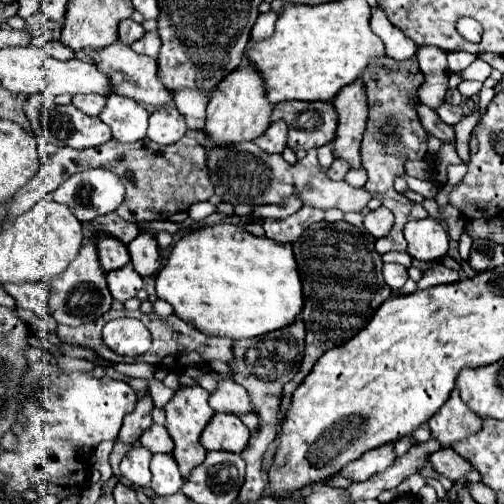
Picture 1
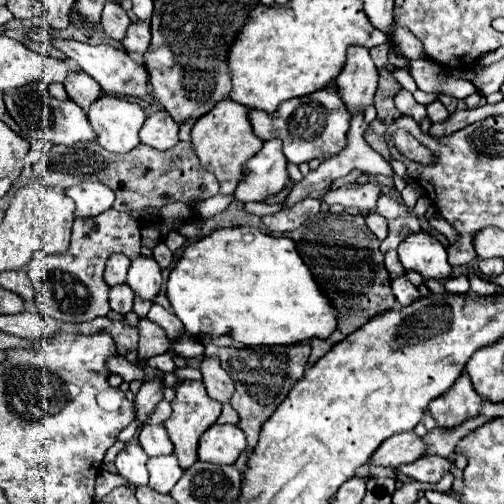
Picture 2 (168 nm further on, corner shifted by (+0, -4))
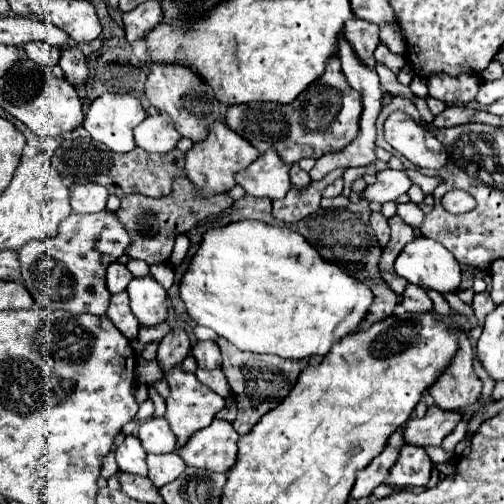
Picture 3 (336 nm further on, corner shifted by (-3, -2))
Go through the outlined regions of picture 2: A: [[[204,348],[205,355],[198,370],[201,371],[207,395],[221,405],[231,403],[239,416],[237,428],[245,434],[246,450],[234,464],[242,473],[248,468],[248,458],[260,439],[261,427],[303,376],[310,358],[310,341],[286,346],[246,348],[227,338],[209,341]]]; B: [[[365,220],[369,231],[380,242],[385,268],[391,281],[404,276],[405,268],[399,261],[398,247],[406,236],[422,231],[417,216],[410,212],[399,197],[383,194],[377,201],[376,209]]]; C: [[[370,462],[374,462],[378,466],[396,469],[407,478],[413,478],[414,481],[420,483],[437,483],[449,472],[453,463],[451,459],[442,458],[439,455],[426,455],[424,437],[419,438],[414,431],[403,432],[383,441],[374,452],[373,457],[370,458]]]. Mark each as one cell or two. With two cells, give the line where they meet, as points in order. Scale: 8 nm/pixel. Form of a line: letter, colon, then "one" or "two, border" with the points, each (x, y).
A: two, border (205, 355), (215, 355), (219, 360), (220, 366), (232, 381), (234, 390), (230, 402)
B: two, border (375, 209), (387, 222), (387, 234), (380, 242)
C: two, border (426, 455), (409, 463), (402, 463), (396, 469)

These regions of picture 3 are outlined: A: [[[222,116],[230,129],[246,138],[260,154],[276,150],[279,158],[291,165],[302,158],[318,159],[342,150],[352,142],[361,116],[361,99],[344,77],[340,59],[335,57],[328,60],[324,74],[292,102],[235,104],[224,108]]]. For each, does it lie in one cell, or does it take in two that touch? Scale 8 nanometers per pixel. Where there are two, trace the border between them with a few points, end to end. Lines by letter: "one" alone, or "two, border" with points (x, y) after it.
A: one

